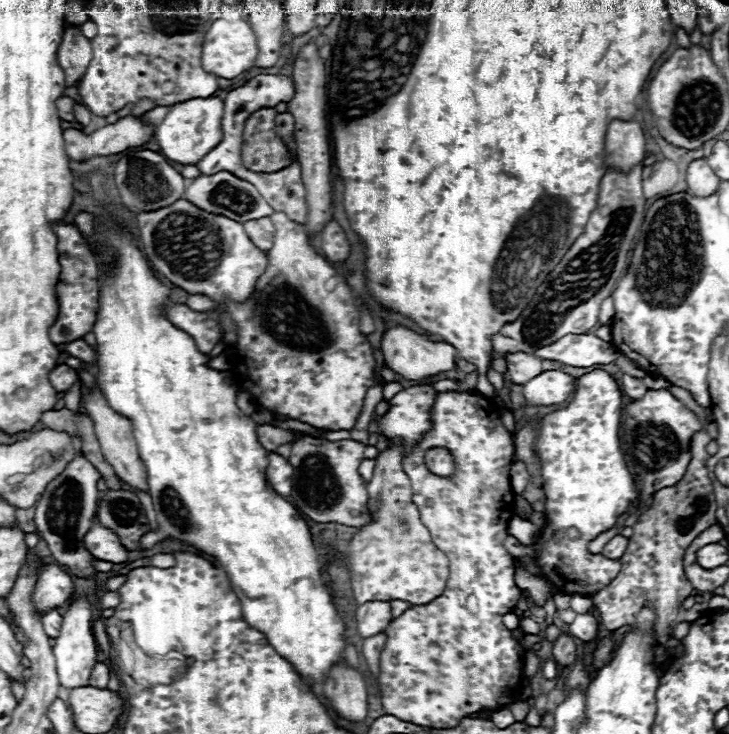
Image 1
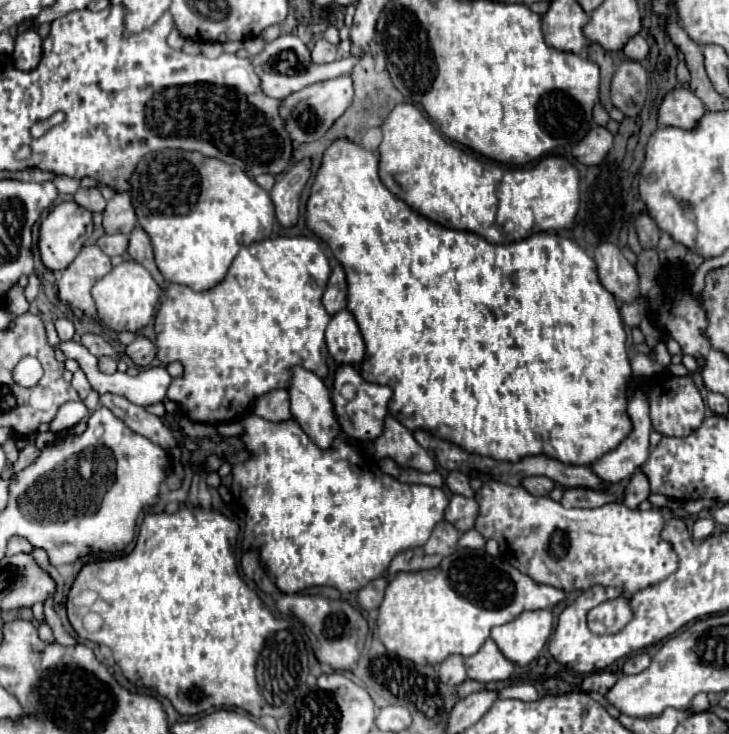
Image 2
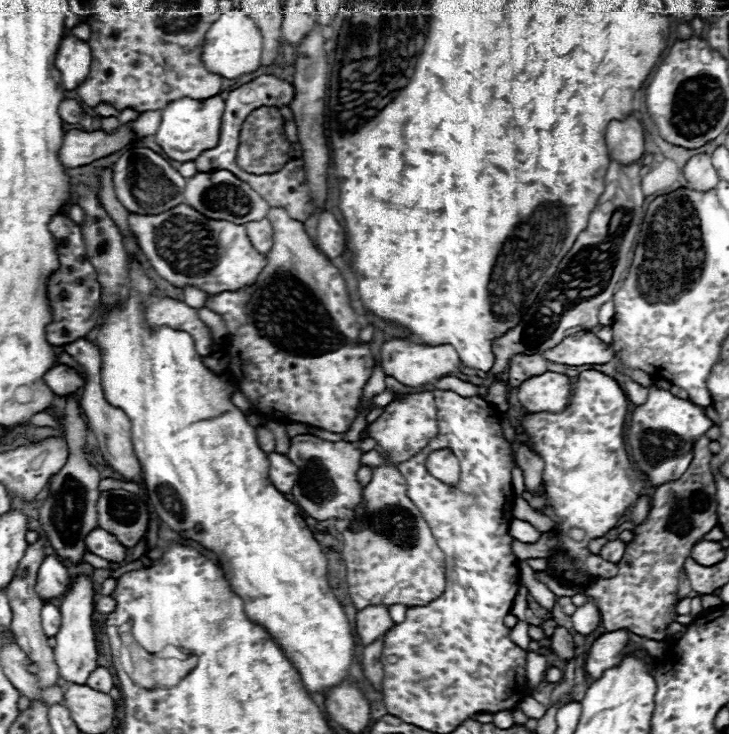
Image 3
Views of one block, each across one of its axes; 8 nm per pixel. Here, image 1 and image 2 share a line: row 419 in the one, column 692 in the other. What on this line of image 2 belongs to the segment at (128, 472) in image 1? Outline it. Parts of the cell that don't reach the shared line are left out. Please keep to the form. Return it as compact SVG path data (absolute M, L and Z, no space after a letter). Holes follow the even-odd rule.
M678 86L664 96L658 108L658 124L676 128L694 128L704 112L706 108L694 92L688 86Z

